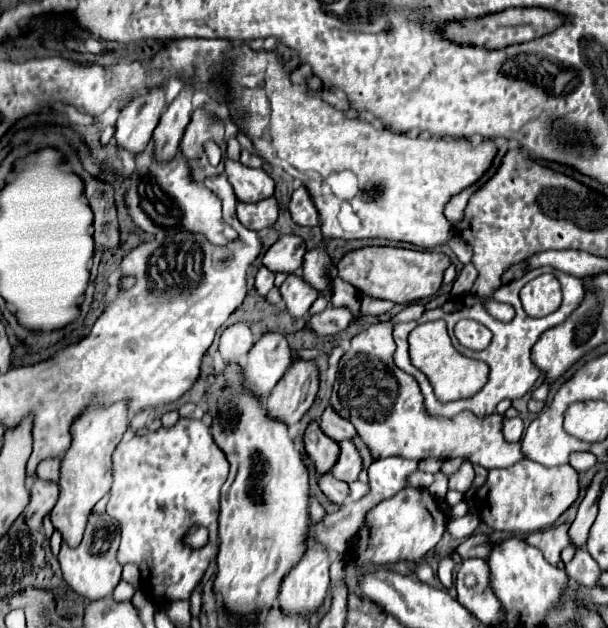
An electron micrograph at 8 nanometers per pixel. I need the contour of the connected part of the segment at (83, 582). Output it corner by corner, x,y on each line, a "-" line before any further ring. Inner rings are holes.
90,514
82,544
78,548
68,548
66,544
62,544
62,550
58,554
58,562
62,568
64,582
78,596
82,596
84,602
92,602
96,598
110,596
112,590
118,586
120,572
122,572
122,566
116,562
118,542
120,542
120,528
116,524
116,520
112,520
108,514
102,514
102,516

